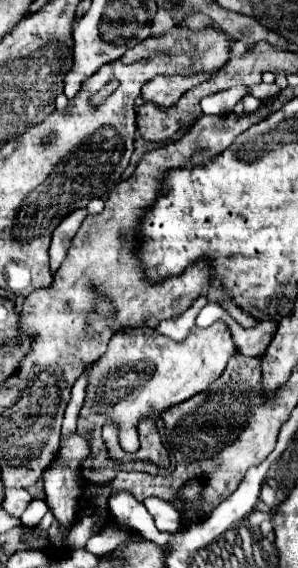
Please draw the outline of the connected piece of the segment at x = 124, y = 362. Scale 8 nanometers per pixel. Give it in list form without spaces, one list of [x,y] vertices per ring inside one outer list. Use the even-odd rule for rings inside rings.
[[[216,321],[206,329],[192,327],[182,343],[168,341],[168,337],[150,327],[118,331],[88,377],[86,399],[78,417],[78,429],[92,435],[92,453],[82,463],[82,477],[90,483],[110,483],[120,471],[120,463],[108,455],[108,447],[102,439],[102,425],[108,419],[114,419],[120,425],[122,449],[136,453],[140,447],[136,433],[138,419],[152,409],[162,411],[206,391],[208,385],[222,375],[228,359],[236,351],[234,339],[222,321]]]

